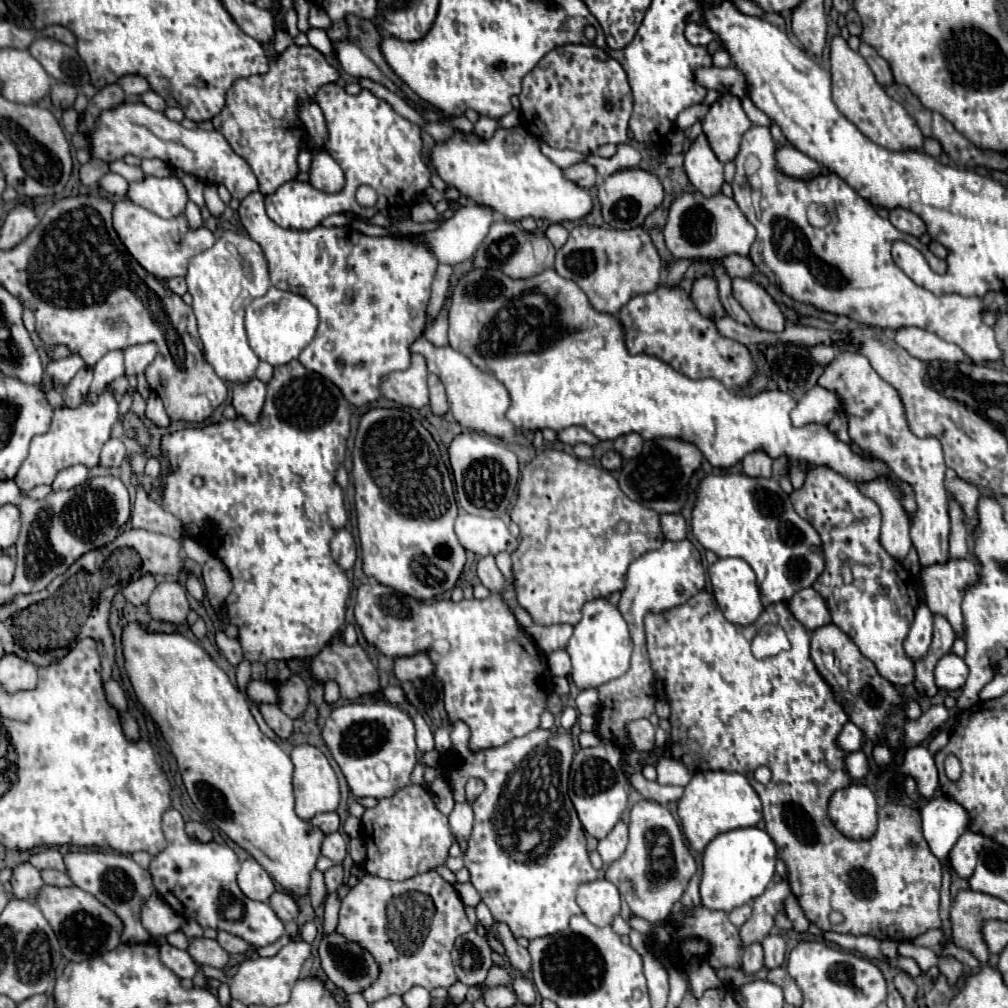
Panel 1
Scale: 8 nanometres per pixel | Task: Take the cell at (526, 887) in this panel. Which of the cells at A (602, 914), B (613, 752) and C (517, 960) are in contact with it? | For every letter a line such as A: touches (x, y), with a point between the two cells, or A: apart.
A: touches (578, 888)
B: touches (570, 796)
C: touches (508, 927)

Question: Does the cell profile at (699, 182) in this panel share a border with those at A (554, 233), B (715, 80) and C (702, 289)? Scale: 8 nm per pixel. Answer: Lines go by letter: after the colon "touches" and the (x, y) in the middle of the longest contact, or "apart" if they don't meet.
A: apart
B: apart
C: apart

